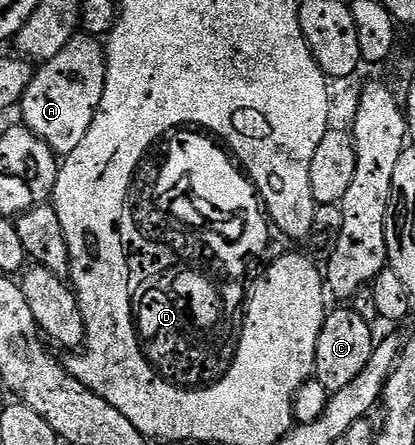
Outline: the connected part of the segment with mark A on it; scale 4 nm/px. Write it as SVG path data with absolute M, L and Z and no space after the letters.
M90 35L74 38L61 52L54 54L45 64L32 73L32 80L25 88L18 103L18 111L24 124L33 132L35 139L45 140L60 154L76 149L92 121L92 114L100 103L102 72L106 63L106 52L99 39Z

